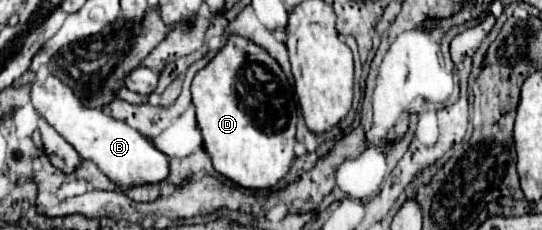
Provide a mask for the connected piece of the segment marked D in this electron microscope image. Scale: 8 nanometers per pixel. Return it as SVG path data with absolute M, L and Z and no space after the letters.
M229 35L227 43L217 51L217 55L195 73L191 93L197 111L197 125L215 171L247 189L271 189L287 175L291 159L295 157L293 145L297 103L283 69L277 65L277 61L273 61L273 57L269 57L269 53L265 53L265 49L253 45L253 41L247 37Z

